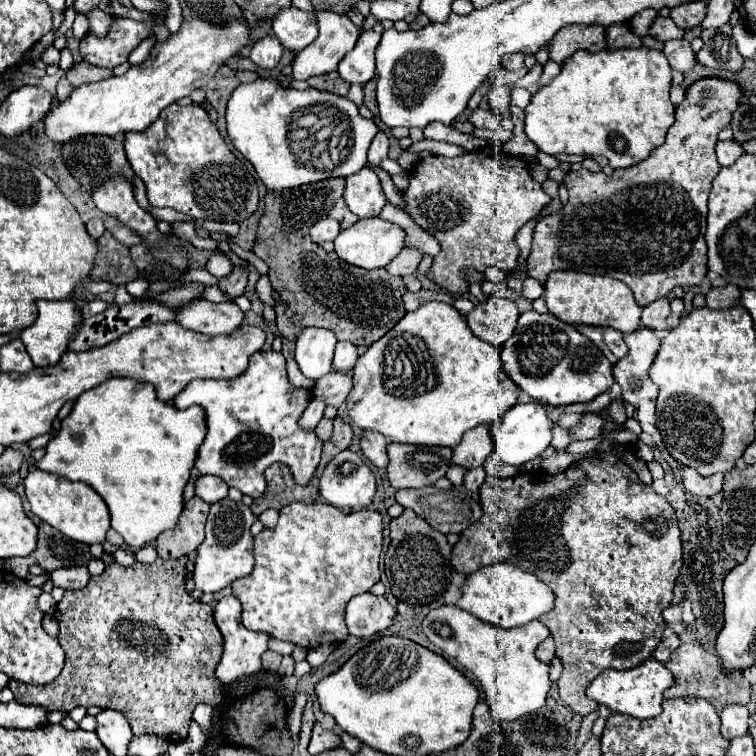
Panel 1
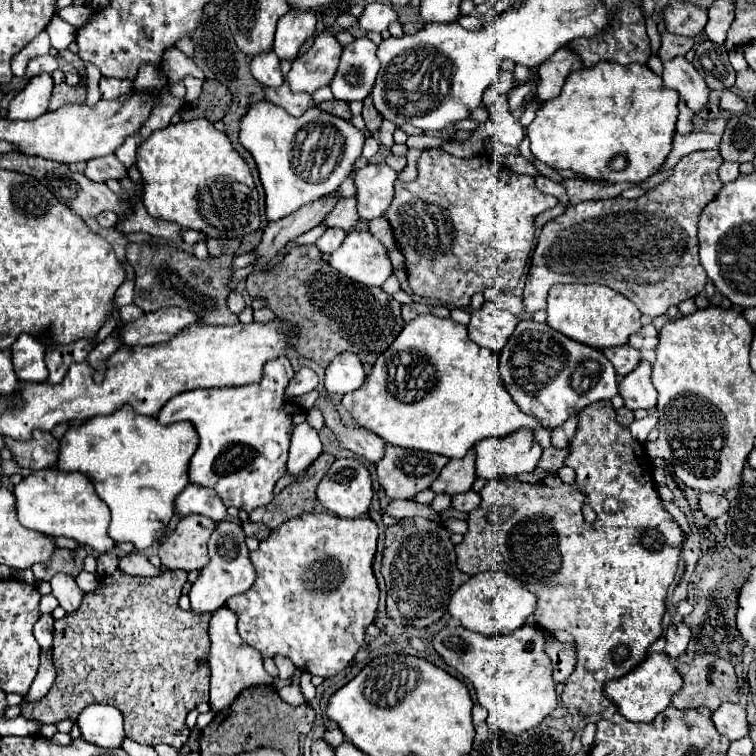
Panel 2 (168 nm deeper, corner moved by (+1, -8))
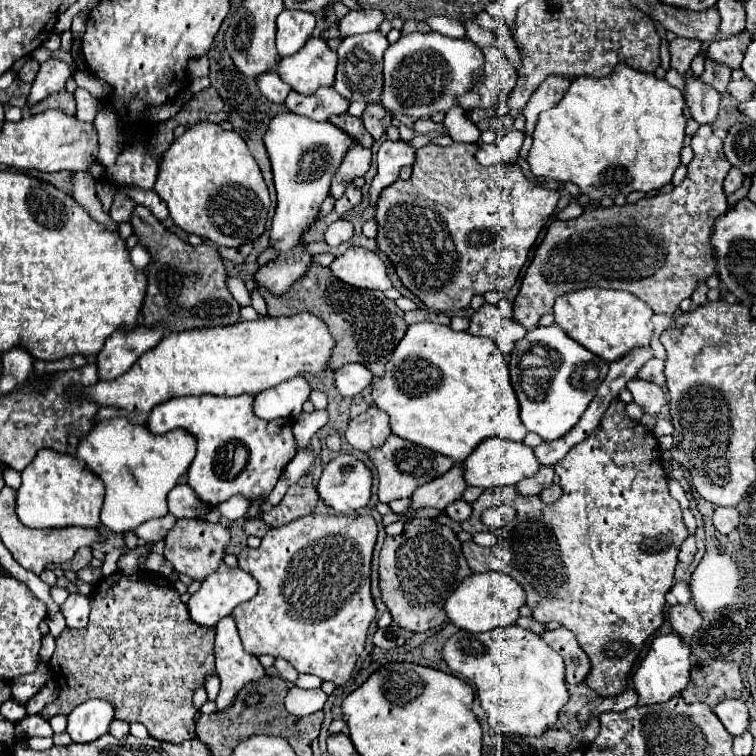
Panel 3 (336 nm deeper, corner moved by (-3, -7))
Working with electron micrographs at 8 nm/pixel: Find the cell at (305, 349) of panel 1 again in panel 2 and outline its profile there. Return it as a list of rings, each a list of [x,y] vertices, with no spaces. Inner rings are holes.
[[[301,368],[293,376],[289,386],[285,388],[285,400],[295,400],[297,396],[303,396],[303,394],[315,390],[317,382],[319,382],[319,378],[317,378],[317,374],[311,368]]]

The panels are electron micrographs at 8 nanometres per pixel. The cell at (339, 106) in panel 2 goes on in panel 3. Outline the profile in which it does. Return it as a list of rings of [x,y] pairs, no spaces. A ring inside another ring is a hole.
[[[341,113],[341,115],[333,115],[329,121],[335,123],[337,127],[341,127],[343,131],[347,131],[359,143],[363,143],[363,147],[371,147],[373,145],[373,137],[367,133],[367,129],[363,127],[359,117],[353,117],[349,113]]]

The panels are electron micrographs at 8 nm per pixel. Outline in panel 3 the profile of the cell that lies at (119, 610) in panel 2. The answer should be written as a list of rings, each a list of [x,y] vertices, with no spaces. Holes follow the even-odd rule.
[[[115,571],[97,585],[97,589],[89,595],[91,615],[87,627],[65,627],[57,637],[57,649],[49,659],[49,667],[53,673],[53,681],[59,687],[59,697],[53,703],[45,705],[39,717],[51,719],[55,715],[69,715],[77,705],[87,699],[105,699],[115,707],[115,719],[127,723],[139,721],[159,741],[183,743],[195,737],[197,709],[193,707],[193,693],[195,689],[205,685],[207,675],[215,675],[215,629],[199,627],[191,619],[187,605],[181,603],[179,591],[165,579],[167,577],[161,573],[139,571],[137,581],[135,577]]]

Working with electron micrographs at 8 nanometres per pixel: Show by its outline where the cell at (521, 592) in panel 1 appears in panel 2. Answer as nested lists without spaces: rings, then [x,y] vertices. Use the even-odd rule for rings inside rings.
[[[481,572],[459,586],[447,606],[447,612],[467,630],[485,636],[503,636],[523,626],[527,616],[535,612],[535,596],[505,572]]]

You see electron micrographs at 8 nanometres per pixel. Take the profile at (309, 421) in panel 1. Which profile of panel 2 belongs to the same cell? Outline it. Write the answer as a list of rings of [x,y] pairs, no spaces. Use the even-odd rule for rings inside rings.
[[[307,422],[297,424],[291,436],[287,474],[295,478],[301,476],[307,470],[307,466],[319,458],[319,454],[321,454],[321,440],[317,436],[317,430],[313,430]]]

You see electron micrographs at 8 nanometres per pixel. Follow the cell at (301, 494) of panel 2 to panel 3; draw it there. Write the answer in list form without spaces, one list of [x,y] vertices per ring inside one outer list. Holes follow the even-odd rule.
[[[303,475],[281,499],[279,505],[275,505],[271,511],[261,513],[261,519],[269,527],[281,527],[287,525],[299,517],[305,517],[313,513],[315,505],[319,501],[317,487],[313,485],[313,475]]]

